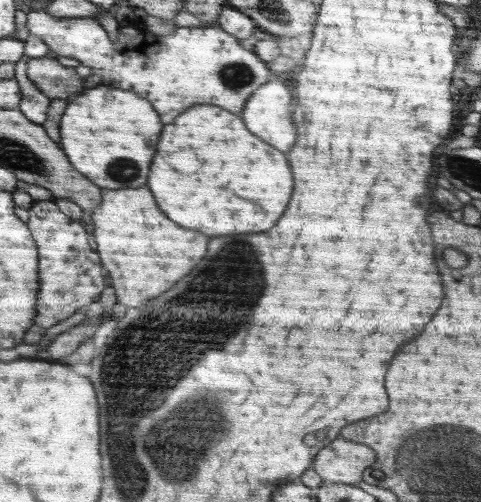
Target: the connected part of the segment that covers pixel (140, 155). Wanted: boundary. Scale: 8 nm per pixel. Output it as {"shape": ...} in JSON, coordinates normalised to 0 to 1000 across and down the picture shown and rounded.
{"shape":[[[229,169],[191,173],[175,181],[166,193],[158,193],[137,213],[137,225],[129,233],[129,253],[125,253],[129,297],[133,305],[141,305],[141,313],[150,313],[150,329],[158,329],[158,337],[166,337],[175,353],[191,353],[191,361],[200,361],[200,369],[208,369],[214,378],[262,376],[262,373],[283,376],[304,369],[312,325],[333,277],[333,261],[337,261],[333,233],[304,197],[287,193],[274,181],[254,181]]]}

